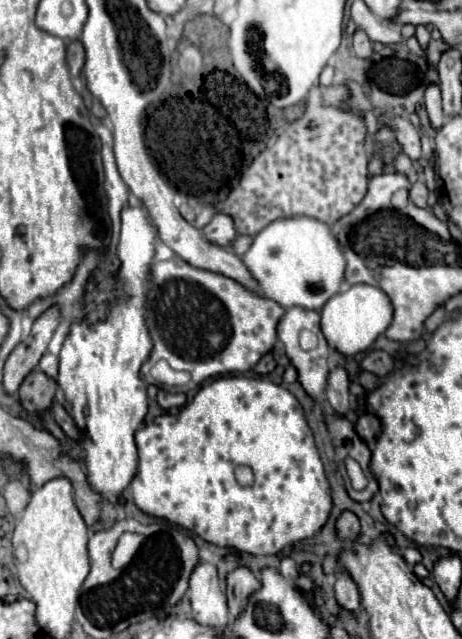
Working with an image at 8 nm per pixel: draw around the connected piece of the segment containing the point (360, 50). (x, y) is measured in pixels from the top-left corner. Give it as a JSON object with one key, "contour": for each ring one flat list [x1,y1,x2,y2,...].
{"contour":[[357,28,355,34,353,34,353,38,351,38,351,44,353,44,353,52,355,52,357,56,361,56,361,58,371,56,371,40,369,40,369,36,365,34,365,30]]}

